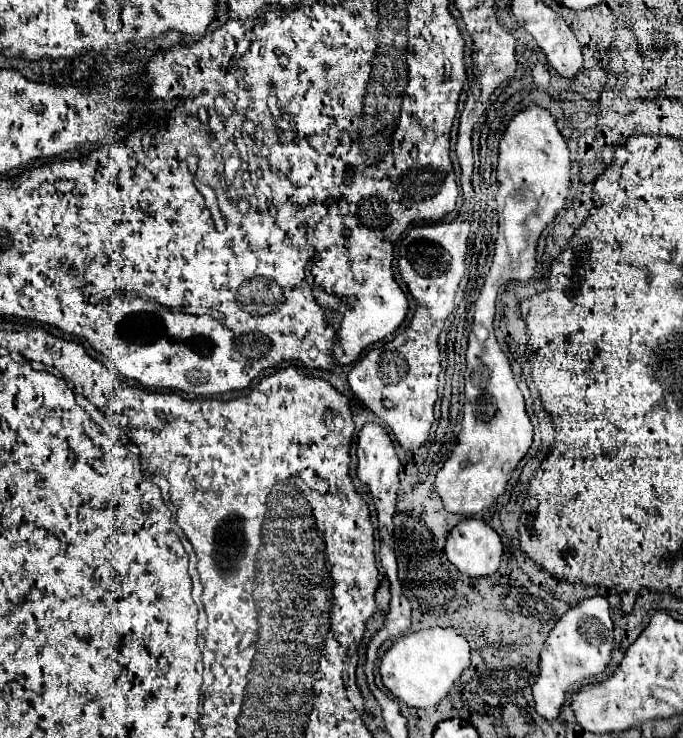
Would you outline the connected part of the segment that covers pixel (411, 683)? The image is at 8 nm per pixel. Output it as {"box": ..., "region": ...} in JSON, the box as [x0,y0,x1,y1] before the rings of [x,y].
{"box":[379,629,471,709],"region":[[[423,629],[397,639],[381,659],[379,673],[385,689],[415,709],[437,705],[471,663],[469,643],[453,629]]]}

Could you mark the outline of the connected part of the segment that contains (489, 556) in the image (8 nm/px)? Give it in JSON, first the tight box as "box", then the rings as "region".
{"box":[445,519,503,577],"region":[[[463,519],[447,533],[445,555],[461,573],[481,577],[499,569],[503,545],[485,521]]]}

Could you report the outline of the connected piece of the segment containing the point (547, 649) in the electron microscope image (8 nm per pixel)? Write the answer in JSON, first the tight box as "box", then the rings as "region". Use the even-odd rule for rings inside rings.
{"box":[531,595,613,719],"region":[[[597,595],[573,605],[549,631],[549,637],[539,653],[539,675],[531,687],[537,713],[545,719],[557,719],[567,687],[579,685],[603,673],[609,667],[613,645],[613,621],[607,599]]]}

